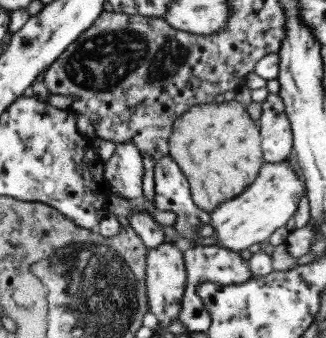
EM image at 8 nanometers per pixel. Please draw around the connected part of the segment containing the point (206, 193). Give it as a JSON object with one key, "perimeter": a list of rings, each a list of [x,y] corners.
{"perimeter":[[[236,100],[221,103],[193,105],[188,111],[173,121],[167,139],[168,156],[184,173],[188,181],[189,194],[194,205],[210,213],[219,203],[236,197],[256,177],[262,165],[261,141],[258,124],[252,122],[246,108]]]}

